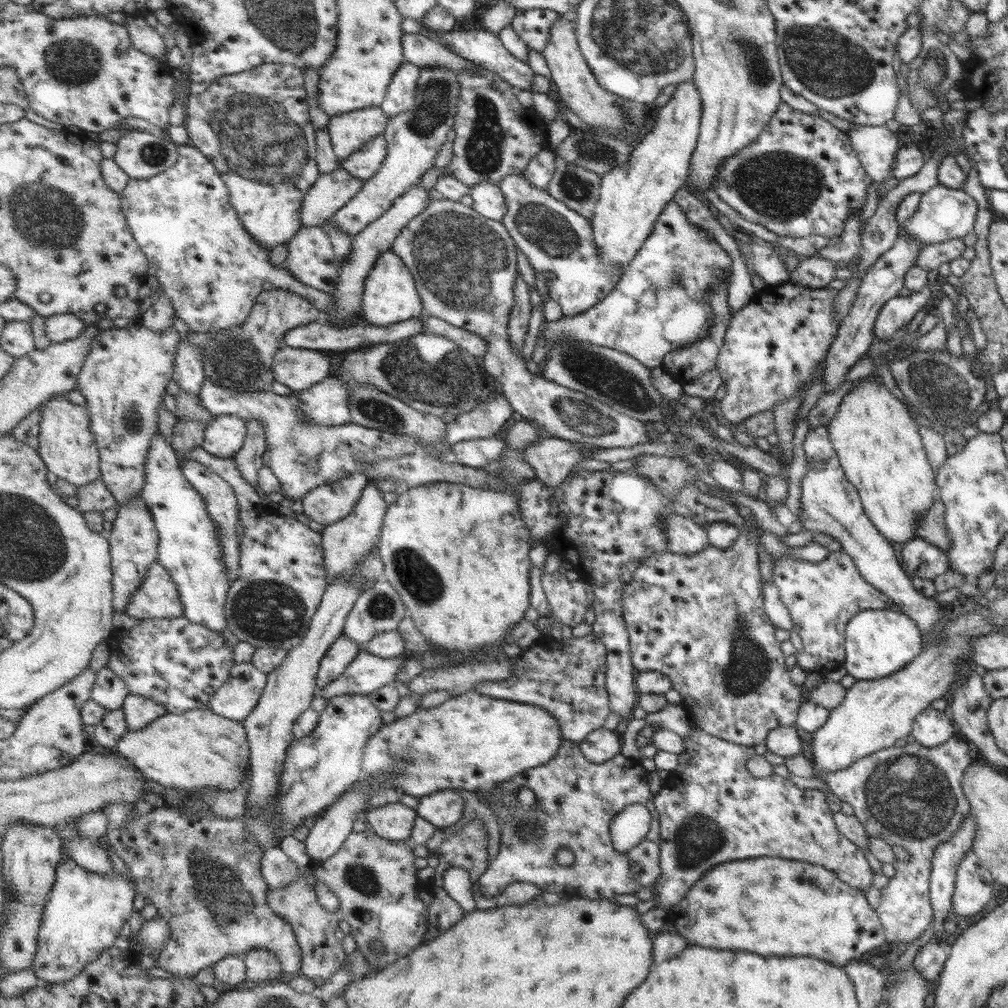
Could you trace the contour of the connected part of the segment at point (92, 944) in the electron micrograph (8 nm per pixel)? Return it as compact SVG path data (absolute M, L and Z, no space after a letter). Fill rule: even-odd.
M65 857L56 869L56 881L52 892L46 901L44 920L40 926L38 937L38 951L32 969L43 983L67 982L77 974L84 972L92 962L95 962L105 949L115 946L115 940L119 938L123 926L129 922L135 910L135 896L140 895L134 883L127 881L125 875L114 871L110 874L97 874L91 870L82 868L70 857Z

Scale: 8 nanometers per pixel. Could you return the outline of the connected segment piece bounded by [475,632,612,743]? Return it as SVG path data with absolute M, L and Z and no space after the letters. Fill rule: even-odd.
M593 632L571 638L570 646L553 640L553 650L549 650L547 640L539 640L539 644L533 644L517 657L510 658L513 676L496 681L487 677L475 689L493 698L543 707L557 720L565 739L580 743L593 731L603 728L612 712L607 685L607 658L608 648Z

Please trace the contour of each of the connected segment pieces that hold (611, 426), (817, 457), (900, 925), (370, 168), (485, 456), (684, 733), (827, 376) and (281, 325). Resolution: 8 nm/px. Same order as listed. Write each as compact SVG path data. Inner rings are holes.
M447 198L433 200L432 205L426 208L423 214L413 218L401 230L401 235L397 237L392 250L412 271L427 314L442 318L453 326L474 332L487 340L488 351L482 359L485 362L485 370L489 371L491 379L509 399L514 412L518 412L522 419L534 422L548 436L570 440L593 449L631 448L654 439L650 425L631 418L600 400L571 390L569 387L560 386L544 377L531 374L527 370L525 361L514 347L510 337L509 323L516 301L516 278L519 276L517 273L518 247L503 221L487 218L479 214L472 206L464 206L461 202Z
M814 426L805 433L803 454L808 464L808 471L801 479L801 506L799 507L801 512L799 518L803 522L804 529L836 540L840 550L852 558L861 578L869 583L869 586L873 586L878 593L889 598L895 606L894 609L913 620L921 636L933 634L937 622L944 620L947 615L943 605L925 598L912 588L911 579L895 559L895 552L893 552L895 546L885 540L873 523L865 518L865 513L861 512L861 501L857 502L857 506L851 504L851 500L847 497L847 490L843 486L845 475L829 440L826 426ZM815 461L821 462L825 467L821 471L813 469L810 464Z
M954 734L945 742L932 747L923 747L914 742L903 747L893 745L876 750L852 762L848 768L824 772L820 776L838 802L847 802L853 808L853 816L861 823L861 826L864 826L868 835L880 838L889 846L902 846L909 853L907 862L893 858L891 865L896 874L888 878L889 881L885 887L879 889L881 897L879 897L878 906L874 909L887 942L903 942L908 945L927 930L932 920L932 908L928 897L928 874L931 870L932 854L937 844L948 839L970 812L960 782L964 770L974 758L972 747L962 737Z
M385 134L375 137L360 152L353 154L340 166L361 181L369 181L383 167L388 156L388 143Z
M501 437L476 438L458 442L452 446L453 454L459 463L465 466L481 469L491 460L501 460L506 442Z
M671 704L659 712L649 713L644 719L649 726L665 728L680 734L684 739L692 734L692 718L684 704Z
M899 227L897 239L891 249L877 257L860 276L859 286L855 291L853 302L847 314L842 316L836 335L822 360L824 369L822 370L823 376L819 381L823 383L824 393L839 389L848 370L857 361L861 360L861 356L869 350L871 340L874 338L872 328L879 309L884 302L893 298L904 287L904 274L913 266L915 257L919 256L922 248L917 239L913 239L911 235L907 235L905 230Z
M277 287L260 294L256 305L252 308L247 321L242 325L235 325L229 330L214 331L212 337L202 344L205 374L207 379L230 390L247 392L248 390L271 390L276 382L275 373L272 370L274 357L284 344L286 333L298 326L308 325L313 321L322 321L323 313L309 299L291 290L283 290Z

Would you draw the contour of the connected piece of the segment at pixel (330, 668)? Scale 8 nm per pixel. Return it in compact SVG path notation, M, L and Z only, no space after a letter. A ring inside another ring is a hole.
M348 636L337 638L332 649L321 661L321 666L316 680L318 690L331 684L337 677L341 676L357 658L363 649Z

